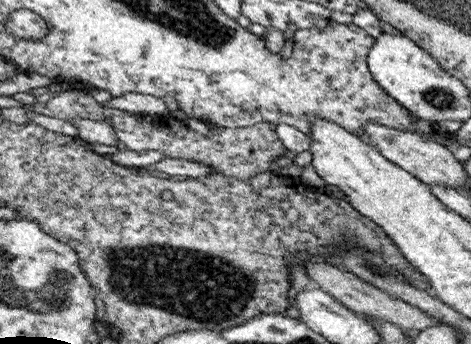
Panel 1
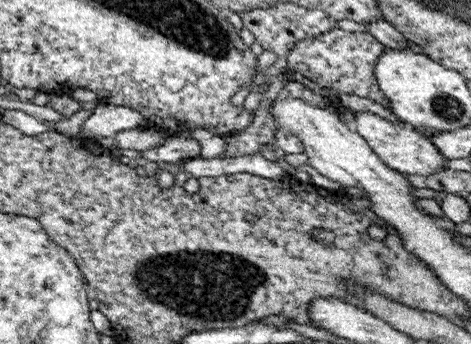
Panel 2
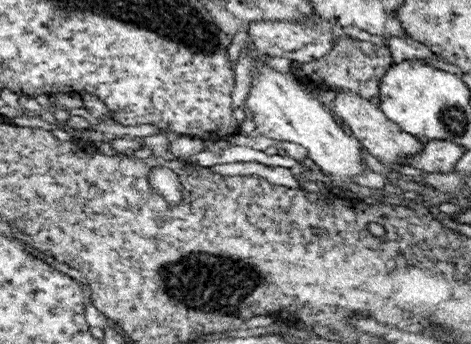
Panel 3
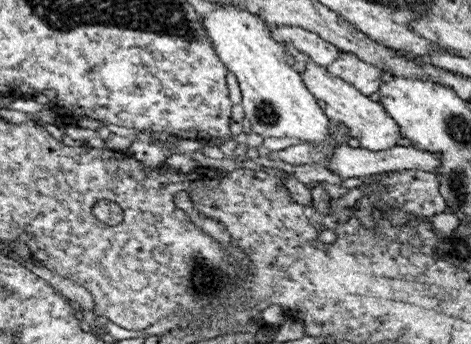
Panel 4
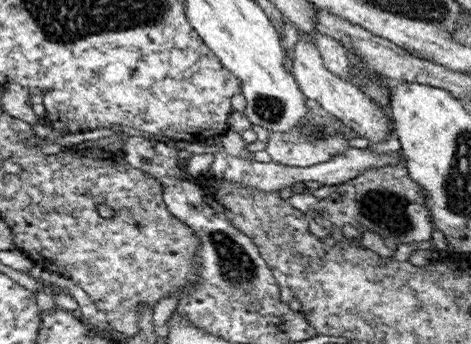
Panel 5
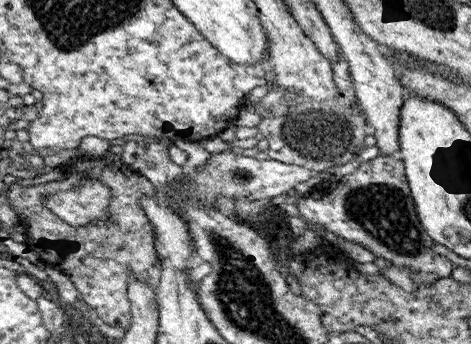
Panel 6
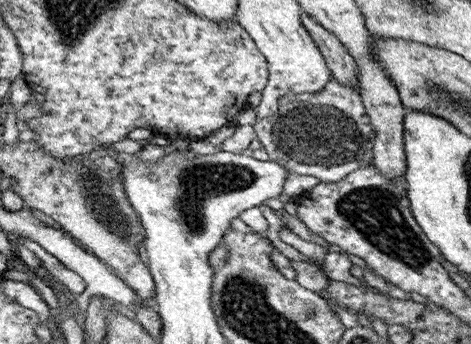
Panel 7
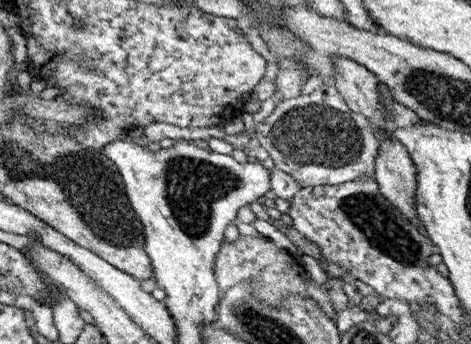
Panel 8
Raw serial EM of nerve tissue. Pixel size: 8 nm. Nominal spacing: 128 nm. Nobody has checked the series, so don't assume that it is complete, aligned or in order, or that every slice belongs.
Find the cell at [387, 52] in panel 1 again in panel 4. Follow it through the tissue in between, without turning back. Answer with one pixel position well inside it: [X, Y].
[430, 115]

